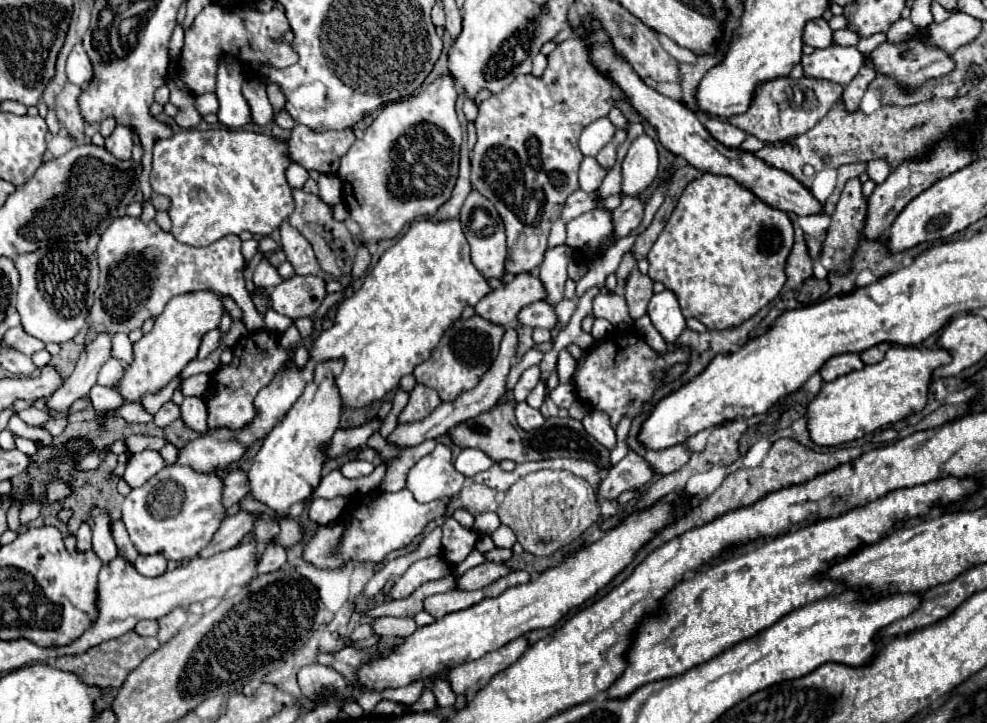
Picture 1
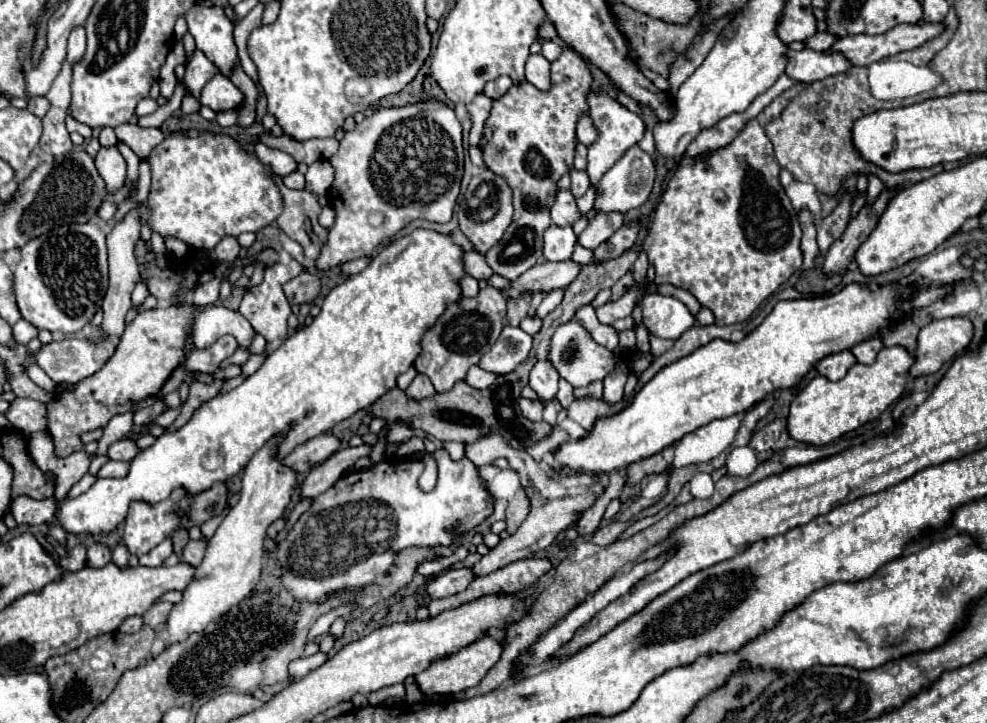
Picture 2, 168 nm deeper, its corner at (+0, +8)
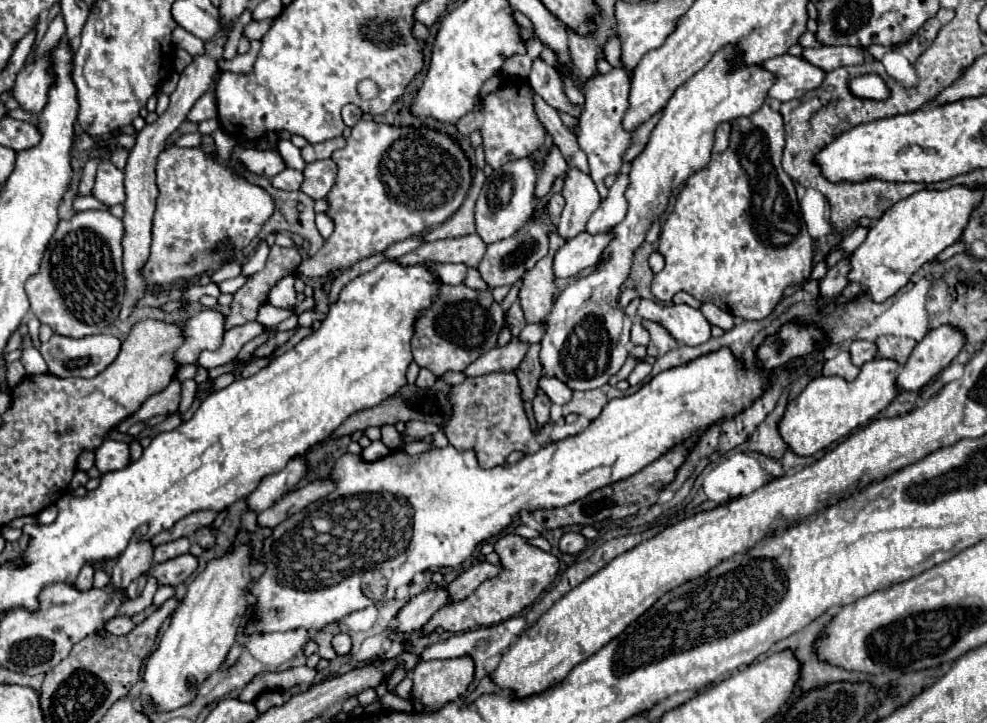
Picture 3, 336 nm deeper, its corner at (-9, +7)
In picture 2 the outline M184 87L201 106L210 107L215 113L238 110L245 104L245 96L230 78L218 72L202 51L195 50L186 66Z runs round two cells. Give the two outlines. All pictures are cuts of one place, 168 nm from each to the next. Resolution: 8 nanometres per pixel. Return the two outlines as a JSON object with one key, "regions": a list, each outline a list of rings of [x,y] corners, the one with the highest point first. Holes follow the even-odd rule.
{"regions":[[[[195,50],[190,57],[186,66],[183,80],[184,87],[195,99],[199,100],[202,89],[205,88],[207,82],[216,75],[218,70],[209,59],[205,57],[202,51]]],[[[217,72],[202,89],[199,100],[201,106],[210,107],[215,113],[238,110],[245,104],[245,96],[230,78]]]]}

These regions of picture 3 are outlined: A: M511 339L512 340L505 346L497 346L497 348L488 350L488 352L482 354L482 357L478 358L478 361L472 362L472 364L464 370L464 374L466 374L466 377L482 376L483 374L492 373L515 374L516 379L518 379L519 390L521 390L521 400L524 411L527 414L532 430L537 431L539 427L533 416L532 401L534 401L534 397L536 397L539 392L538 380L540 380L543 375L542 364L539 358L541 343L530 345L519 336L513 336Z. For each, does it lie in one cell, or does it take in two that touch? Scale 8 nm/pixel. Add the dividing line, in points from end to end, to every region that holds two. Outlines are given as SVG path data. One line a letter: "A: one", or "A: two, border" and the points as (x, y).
A: two, border (531, 345), (523, 359), (515, 373)

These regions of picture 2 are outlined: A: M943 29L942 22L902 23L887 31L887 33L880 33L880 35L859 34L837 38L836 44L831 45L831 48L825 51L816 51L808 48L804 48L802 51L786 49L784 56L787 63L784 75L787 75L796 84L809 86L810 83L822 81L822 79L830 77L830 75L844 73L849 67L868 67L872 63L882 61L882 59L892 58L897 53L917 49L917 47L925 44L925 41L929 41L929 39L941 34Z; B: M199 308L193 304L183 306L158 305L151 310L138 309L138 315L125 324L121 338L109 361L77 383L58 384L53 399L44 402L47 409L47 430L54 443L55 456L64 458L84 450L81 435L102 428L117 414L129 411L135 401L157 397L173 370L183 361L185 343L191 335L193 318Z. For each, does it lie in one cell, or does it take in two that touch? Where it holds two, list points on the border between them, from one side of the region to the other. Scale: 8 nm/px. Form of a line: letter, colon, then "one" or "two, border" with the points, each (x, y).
A: two, border (830, 49), (839, 52), (852, 65)
B: one

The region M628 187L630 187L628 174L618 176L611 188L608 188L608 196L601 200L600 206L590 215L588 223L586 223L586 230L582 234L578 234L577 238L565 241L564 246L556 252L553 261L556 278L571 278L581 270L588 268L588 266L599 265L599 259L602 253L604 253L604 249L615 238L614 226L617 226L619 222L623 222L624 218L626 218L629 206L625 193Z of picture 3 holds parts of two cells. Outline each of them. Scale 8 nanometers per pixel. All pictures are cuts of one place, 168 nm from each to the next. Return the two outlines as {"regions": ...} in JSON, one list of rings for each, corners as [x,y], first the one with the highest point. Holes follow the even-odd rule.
{"regions":[[[[628,174],[618,176],[611,188],[608,188],[608,196],[601,200],[600,206],[590,215],[586,223],[586,232],[598,234],[605,232],[623,222],[628,211],[628,201],[626,201],[626,190],[630,187]]],[[[613,229],[589,234],[582,232],[577,238],[565,241],[564,246],[556,252],[553,261],[556,278],[571,278],[588,266],[599,265],[599,259],[608,243],[615,238]]]]}

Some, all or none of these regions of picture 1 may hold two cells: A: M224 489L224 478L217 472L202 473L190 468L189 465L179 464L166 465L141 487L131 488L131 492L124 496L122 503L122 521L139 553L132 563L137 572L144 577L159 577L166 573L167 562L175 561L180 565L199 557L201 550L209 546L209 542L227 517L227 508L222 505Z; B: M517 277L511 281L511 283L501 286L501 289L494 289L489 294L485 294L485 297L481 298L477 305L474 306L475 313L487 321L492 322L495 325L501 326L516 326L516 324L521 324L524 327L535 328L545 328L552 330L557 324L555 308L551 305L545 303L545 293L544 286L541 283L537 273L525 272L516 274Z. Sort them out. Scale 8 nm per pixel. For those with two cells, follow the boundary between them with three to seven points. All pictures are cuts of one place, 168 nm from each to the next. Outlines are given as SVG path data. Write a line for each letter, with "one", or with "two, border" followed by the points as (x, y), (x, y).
A: two, border (139, 554), (157, 553), (168, 561)
B: two, border (543, 300), (526, 304), (516, 315), (518, 323)

